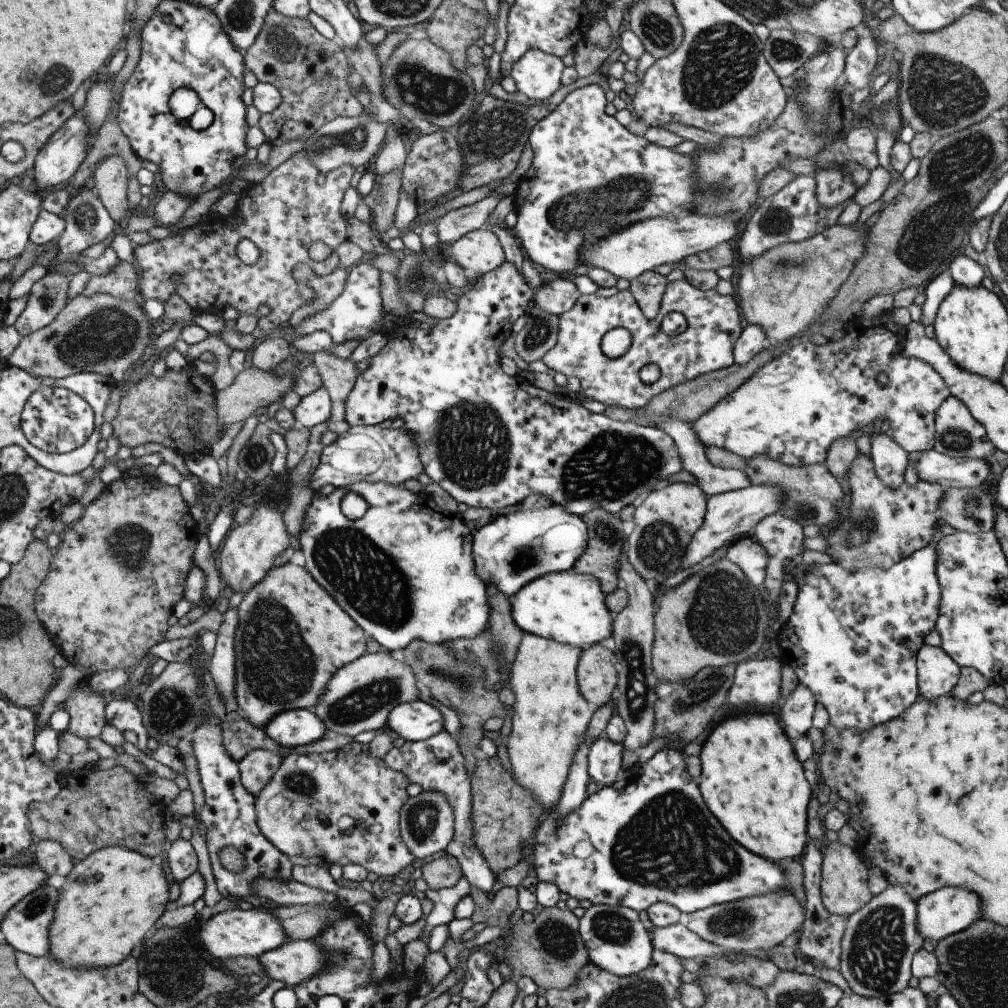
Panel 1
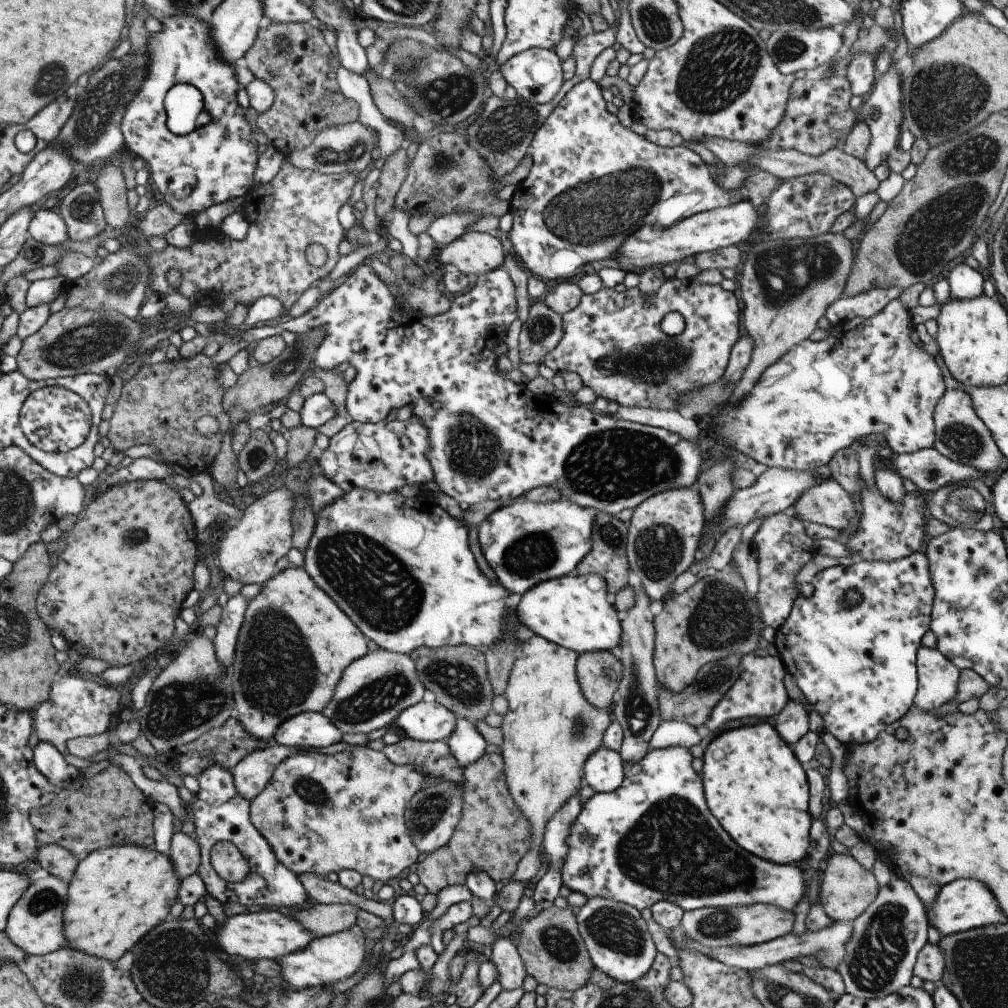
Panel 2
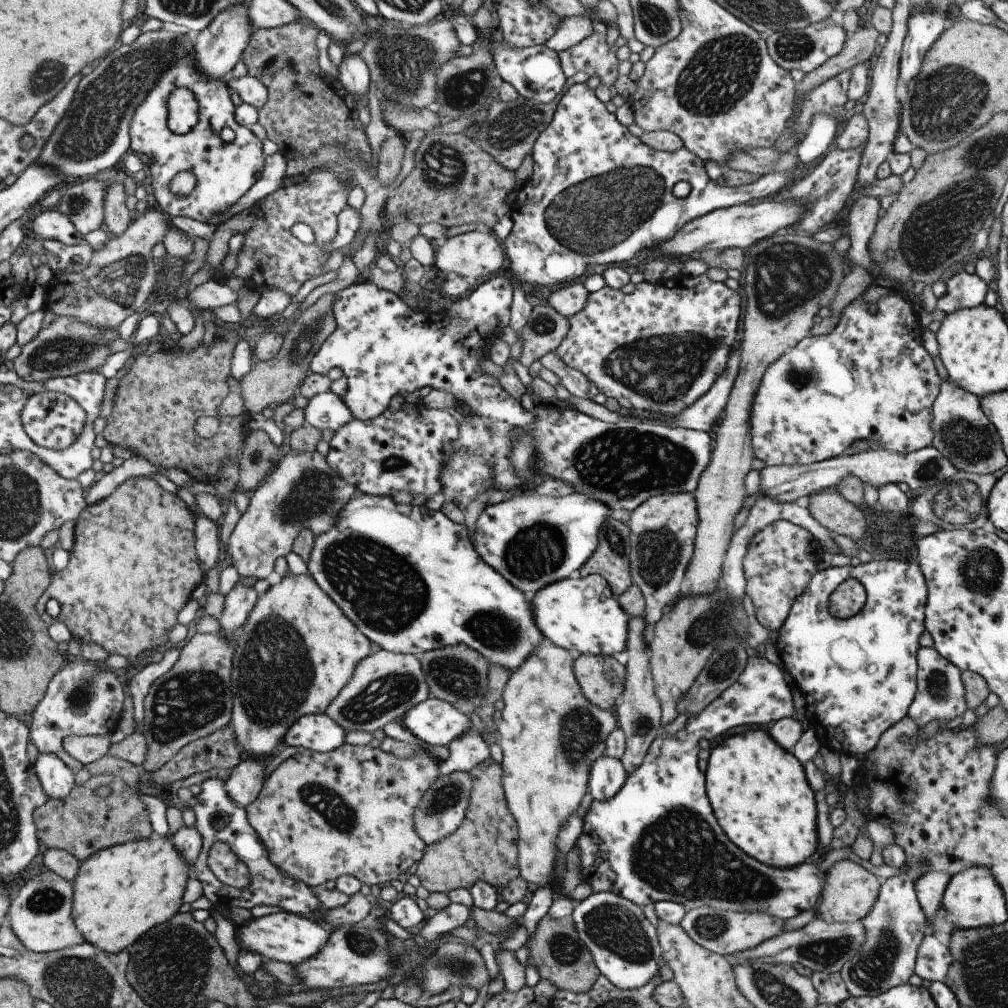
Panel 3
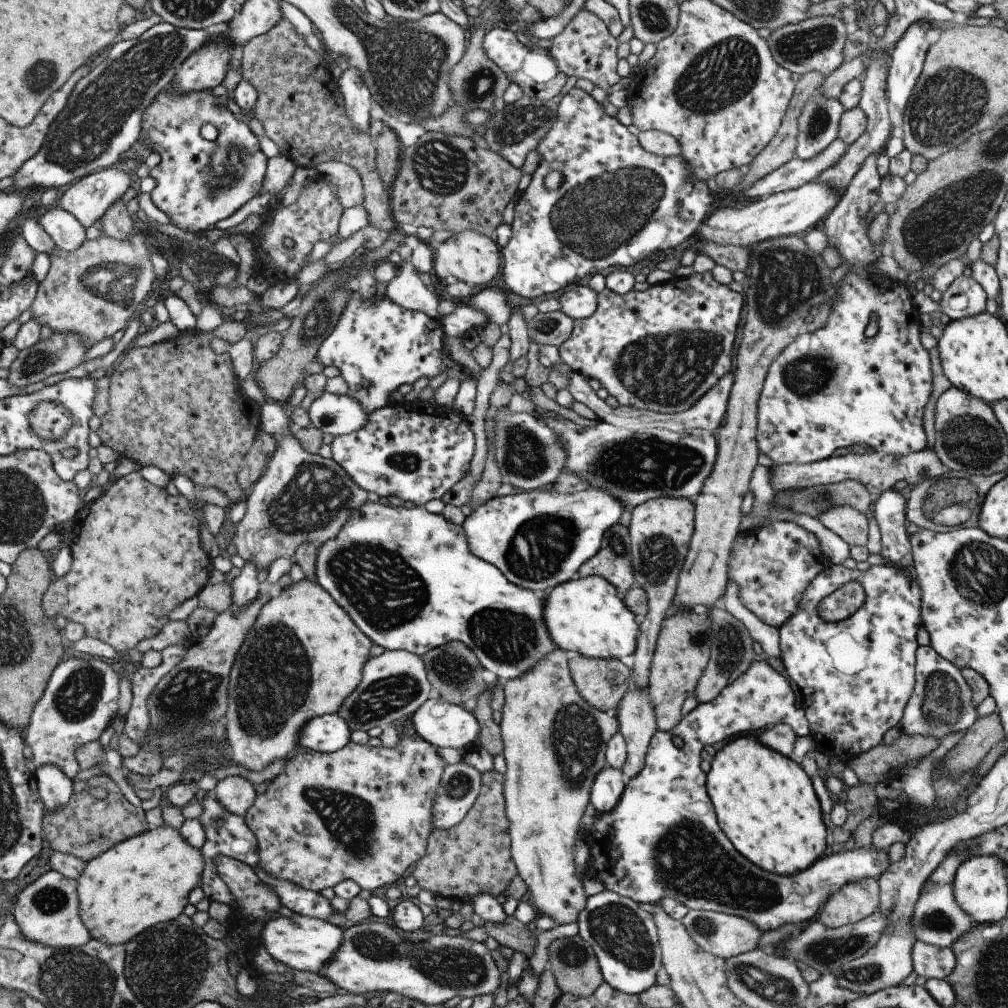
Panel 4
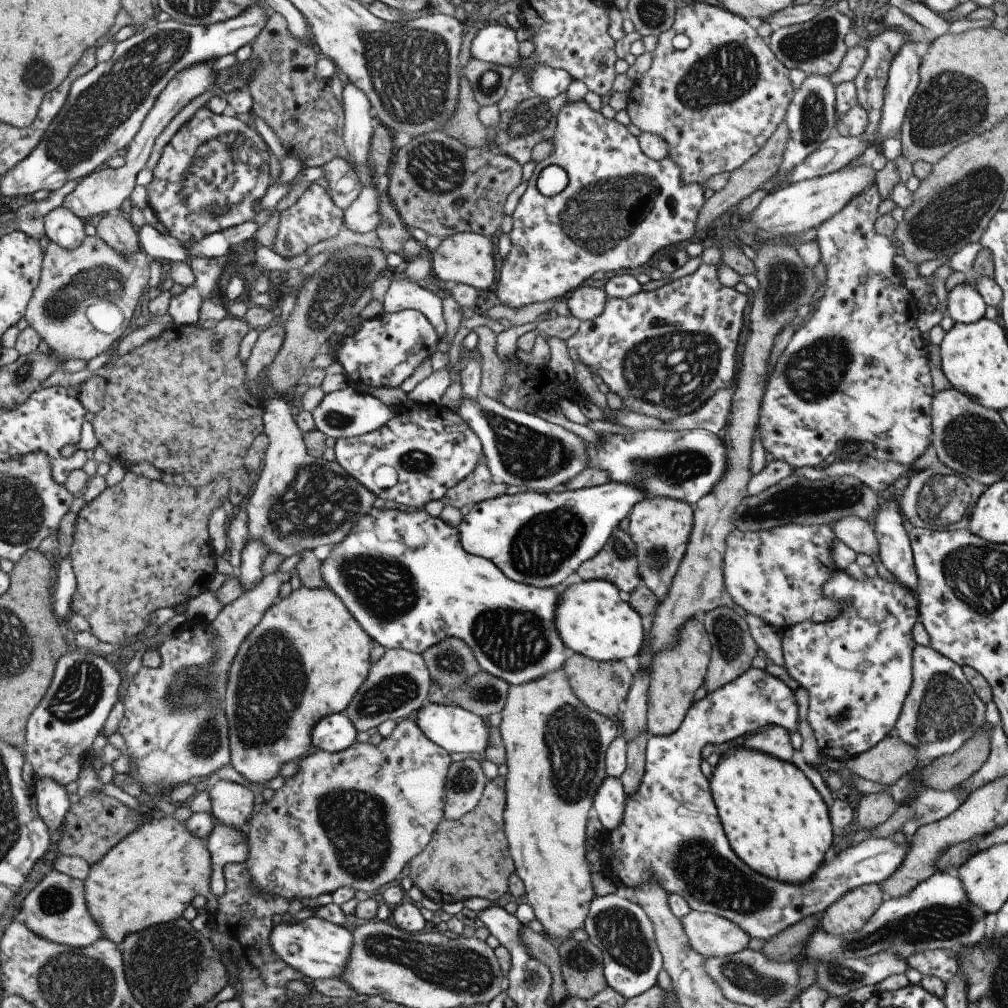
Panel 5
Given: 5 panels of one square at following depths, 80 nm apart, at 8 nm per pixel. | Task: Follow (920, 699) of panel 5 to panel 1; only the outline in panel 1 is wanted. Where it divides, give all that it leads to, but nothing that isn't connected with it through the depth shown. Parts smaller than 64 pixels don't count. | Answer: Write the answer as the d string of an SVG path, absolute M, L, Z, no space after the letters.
M923 643L916 652L916 681L919 695L926 699L934 699L939 695L951 696L953 685L957 682L960 666L943 652L941 647L934 647Z

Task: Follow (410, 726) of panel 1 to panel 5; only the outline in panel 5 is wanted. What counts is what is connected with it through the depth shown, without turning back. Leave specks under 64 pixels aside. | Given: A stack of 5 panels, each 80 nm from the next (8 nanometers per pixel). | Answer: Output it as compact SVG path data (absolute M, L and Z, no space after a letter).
M426 701L416 710L416 719L414 721L427 740L440 746L448 753L467 752L467 754L479 754L479 752L484 751L488 741L487 723L480 716L457 705L446 706Z

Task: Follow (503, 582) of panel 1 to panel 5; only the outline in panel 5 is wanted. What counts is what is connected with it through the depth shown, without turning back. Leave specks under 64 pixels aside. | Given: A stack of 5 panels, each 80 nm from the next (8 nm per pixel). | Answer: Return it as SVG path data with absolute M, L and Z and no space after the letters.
M607 482L575 490L523 491L475 503L457 526L463 550L490 560L509 580L549 588L591 558L631 507L645 497L638 487Z

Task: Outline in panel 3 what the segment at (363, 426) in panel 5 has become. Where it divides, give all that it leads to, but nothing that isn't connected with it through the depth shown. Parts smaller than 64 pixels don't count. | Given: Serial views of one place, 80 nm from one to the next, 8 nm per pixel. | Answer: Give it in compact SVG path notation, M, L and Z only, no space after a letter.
M330 391L315 394L307 400L303 410L306 425L322 430L337 432L341 426L353 420L351 410L345 406L343 399L335 396Z

